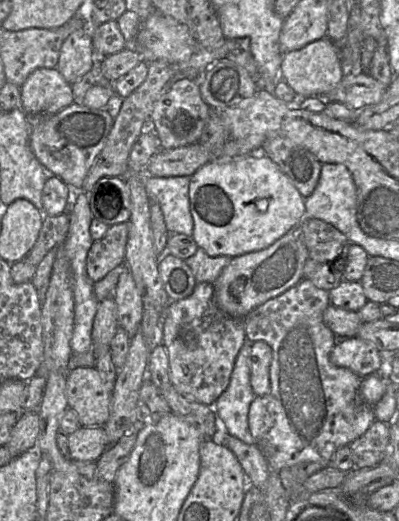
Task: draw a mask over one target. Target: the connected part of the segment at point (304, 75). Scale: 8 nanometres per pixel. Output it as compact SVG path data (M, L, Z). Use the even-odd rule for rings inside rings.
M329 37L313 41L305 47L283 54L281 78L299 97L322 96L335 88L347 72L339 49Z

